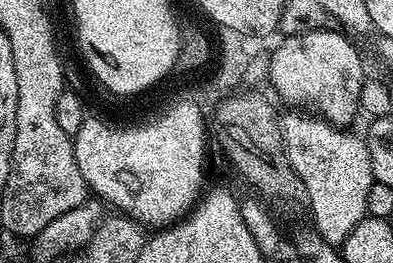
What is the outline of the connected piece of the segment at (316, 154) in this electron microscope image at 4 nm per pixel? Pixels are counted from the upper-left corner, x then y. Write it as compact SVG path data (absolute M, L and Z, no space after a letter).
M297 109L282 114L280 125L290 165L307 189L307 211L313 214L312 226L328 243L341 244L347 233L367 218L367 193L375 182L364 138L360 134L352 135L352 130L335 127L312 113L302 113Z

